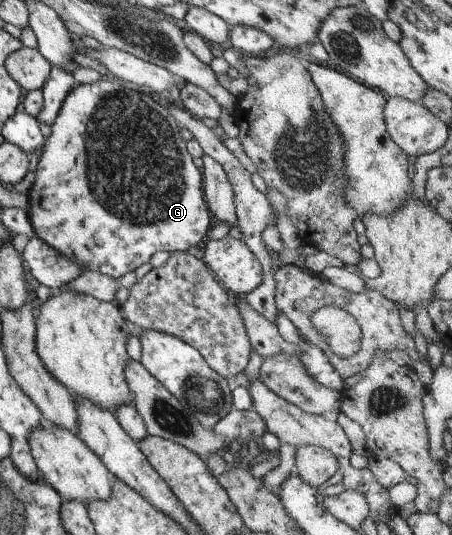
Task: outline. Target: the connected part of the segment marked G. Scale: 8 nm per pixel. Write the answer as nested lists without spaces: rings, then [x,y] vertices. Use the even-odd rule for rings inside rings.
[[[101,76],[97,82],[91,84],[74,85],[63,99],[56,117],[49,125],[50,134],[44,140],[42,152],[33,173],[34,182],[26,193],[30,225],[34,235],[45,244],[60,252],[64,257],[75,261],[82,270],[89,269],[119,279],[126,272],[131,272],[141,264],[149,262],[149,257],[155,252],[183,253],[198,242],[207,240],[207,232],[210,228],[209,212],[204,201],[201,174],[193,165],[191,156],[185,149],[185,142],[179,135],[181,126],[168,113],[167,108],[149,97],[147,91],[133,91],[125,85],[121,86],[118,78],[105,76]]]

